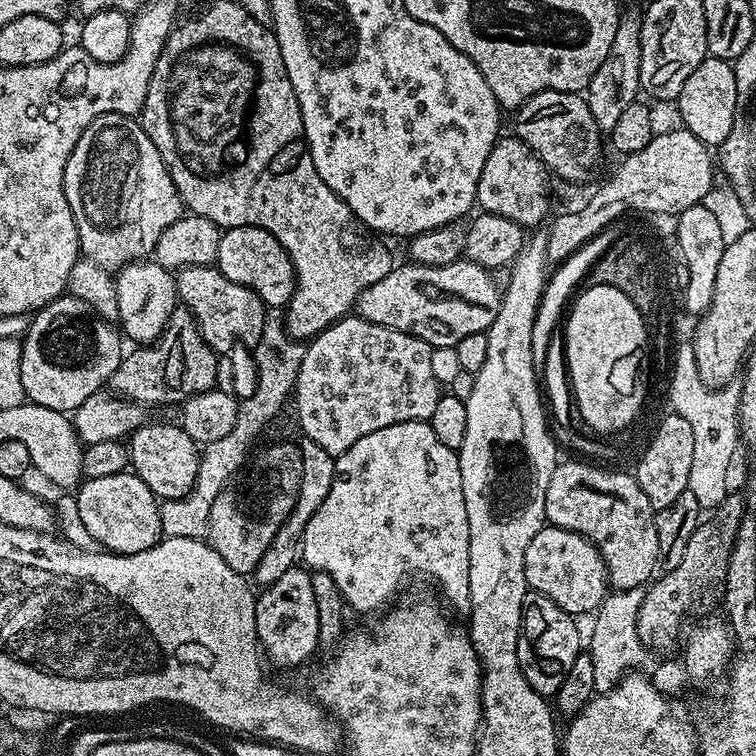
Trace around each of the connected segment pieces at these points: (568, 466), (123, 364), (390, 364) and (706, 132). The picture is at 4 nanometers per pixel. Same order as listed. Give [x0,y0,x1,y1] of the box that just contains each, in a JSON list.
[[545,458,660,591],[110,306,217,406],[294,314,442,457],[674,55,736,146]]

